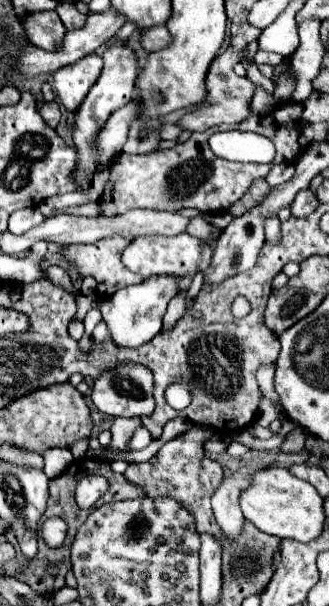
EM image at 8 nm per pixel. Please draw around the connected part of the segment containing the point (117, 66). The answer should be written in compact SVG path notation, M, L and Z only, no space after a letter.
M116 41L116 45L108 47L106 53L104 53L104 69L102 69L98 81L94 83L94 89L90 89L86 99L74 111L74 129L72 131L74 131L76 151L78 151L78 163L76 163L76 169L74 169L74 183L78 185L78 191L82 191L82 193L86 193L90 189L92 175L94 175L94 171L100 163L100 149L94 147L96 135L106 125L108 117L116 109L126 105L126 101L130 101L130 97L134 97L136 77L138 77L138 63L134 61L132 49L128 49L124 45L124 41Z

